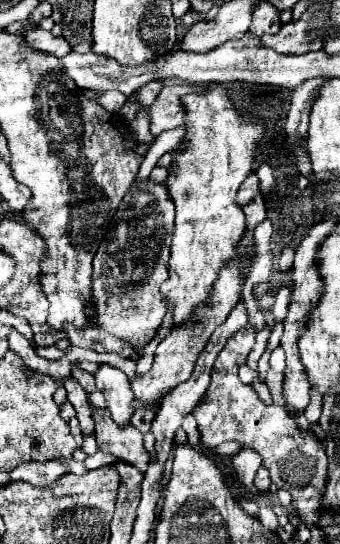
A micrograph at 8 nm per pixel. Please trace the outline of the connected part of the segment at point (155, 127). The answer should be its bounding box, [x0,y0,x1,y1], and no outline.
[150,86,204,136]

